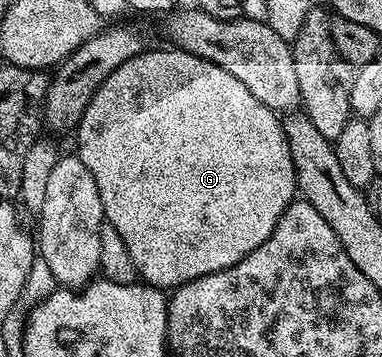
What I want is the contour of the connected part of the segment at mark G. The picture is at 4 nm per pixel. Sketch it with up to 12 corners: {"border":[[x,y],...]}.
{"border":[[184,49],[121,63],[77,156],[164,291],[297,197],[280,114]]}

